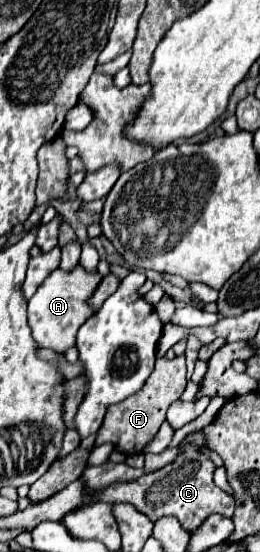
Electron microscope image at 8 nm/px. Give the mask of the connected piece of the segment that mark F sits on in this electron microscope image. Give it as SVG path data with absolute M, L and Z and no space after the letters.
M159 357L157 359L157 369L151 373L149 381L143 385L143 389L139 393L135 393L133 397L127 397L125 401L117 403L117 405L109 405L103 425L97 431L97 439L95 445L103 445L103 443L113 443L117 451L125 453L125 455L139 455L143 453L143 449L149 445L149 441L157 435L161 423L165 421L165 413L169 409L169 405L181 397L181 393L185 391L185 357Z

